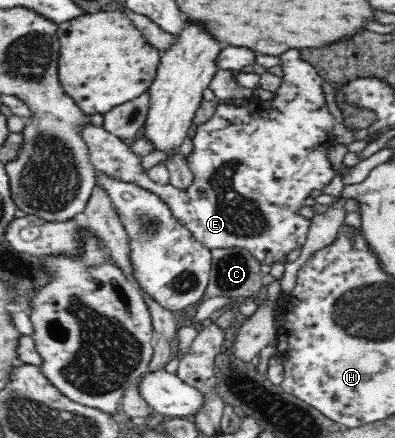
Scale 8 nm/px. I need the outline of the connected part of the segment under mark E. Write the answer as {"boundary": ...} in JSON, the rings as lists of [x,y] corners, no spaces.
{"boundary":[[[286,51],[281,55],[283,64],[281,65],[282,73],[282,85],[272,92],[272,99],[259,99],[256,95],[250,95],[248,98],[244,98],[244,103],[219,103],[216,113],[205,123],[198,126],[196,135],[193,137],[193,150],[188,155],[187,160],[194,174],[194,180],[188,187],[176,187],[172,185],[171,182],[166,184],[156,183],[150,176],[149,171],[144,169],[142,161],[144,161],[144,155],[141,153],[136,153],[130,146],[126,143],[108,134],[102,126],[94,126],[89,120],[80,121],[74,125],[75,131],[82,138],[82,142],[86,144],[86,154],[88,154],[88,159],[90,164],[92,164],[96,170],[104,172],[106,175],[112,176],[117,180],[134,184],[142,189],[150,191],[150,193],[158,196],[160,200],[164,201],[172,215],[176,218],[176,221],[180,222],[188,233],[192,234],[202,245],[208,247],[208,249],[230,249],[230,248],[242,248],[250,252],[258,262],[264,263],[264,265],[270,265],[272,267],[274,264],[282,264],[286,267],[290,262],[296,260],[300,256],[300,251],[306,245],[309,229],[313,222],[313,217],[304,217],[300,215],[300,209],[306,205],[306,199],[314,193],[314,191],[322,191],[324,187],[328,187],[328,183],[336,177],[342,177],[344,173],[350,170],[350,167],[342,166],[341,169],[338,167],[338,173],[336,169],[332,167],[332,161],[328,159],[328,151],[330,147],[334,144],[334,114],[331,112],[330,106],[326,101],[326,92],[324,91],[326,81],[308,62],[304,62],[302,58],[298,55],[299,51]]]}

